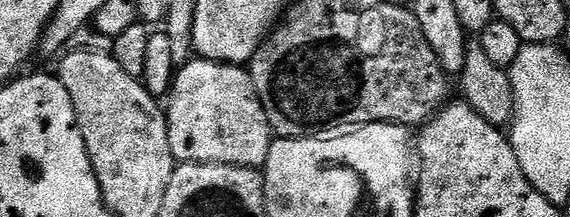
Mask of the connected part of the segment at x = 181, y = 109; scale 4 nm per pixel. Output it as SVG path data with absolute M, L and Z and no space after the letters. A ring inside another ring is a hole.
M193 58L179 65L166 97L168 137L172 157L186 164L237 164L243 168L263 169L270 154L274 133L266 118L266 110L256 99L252 73L238 64Z

